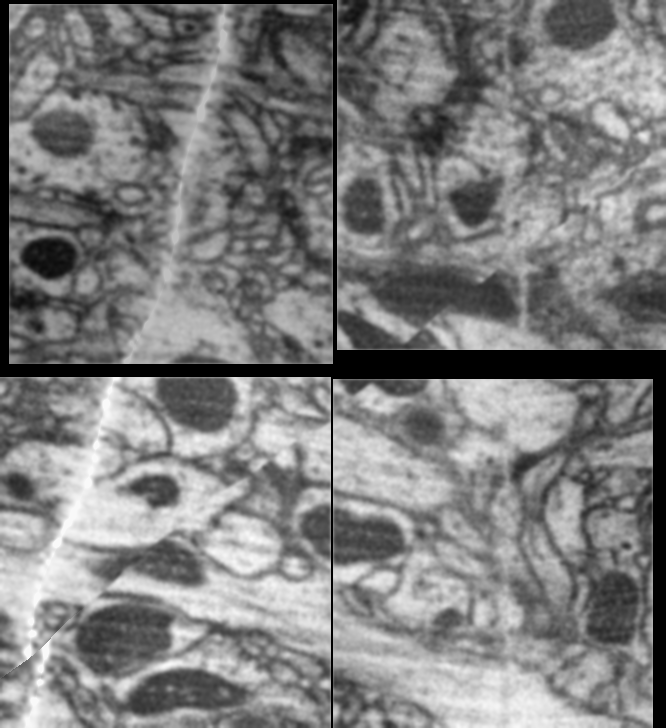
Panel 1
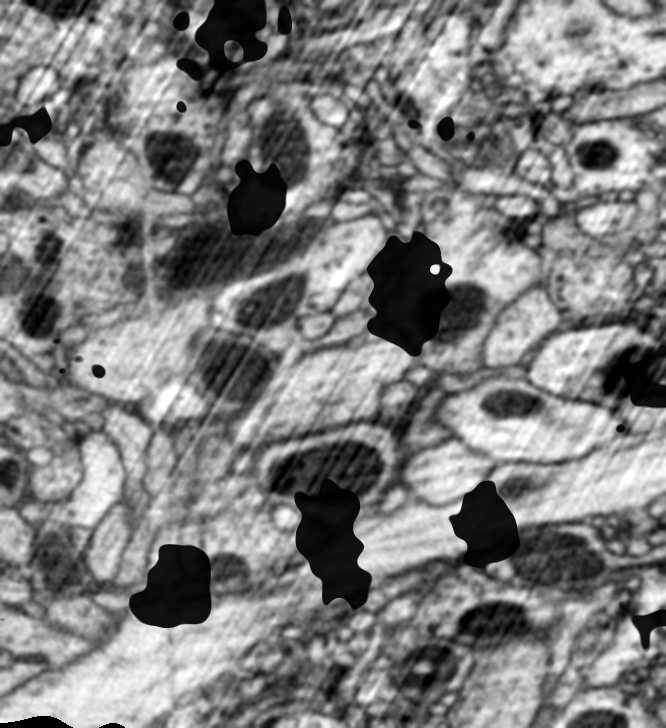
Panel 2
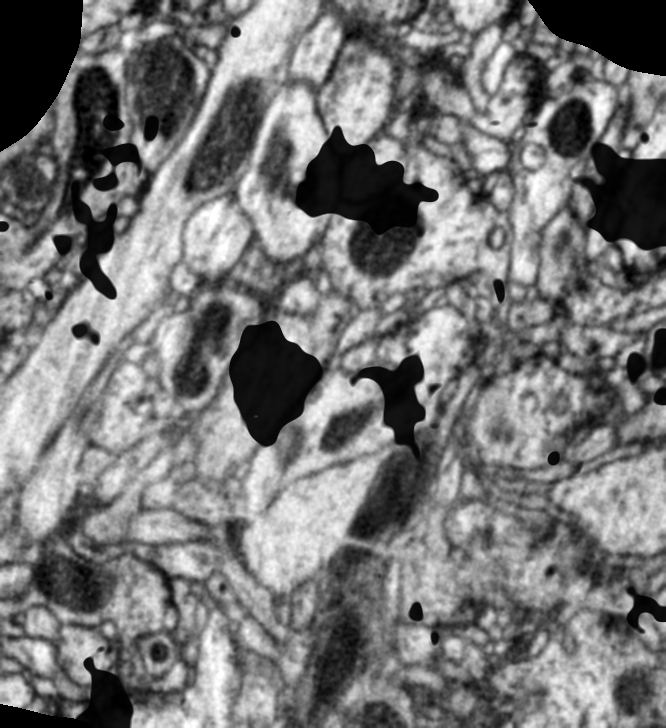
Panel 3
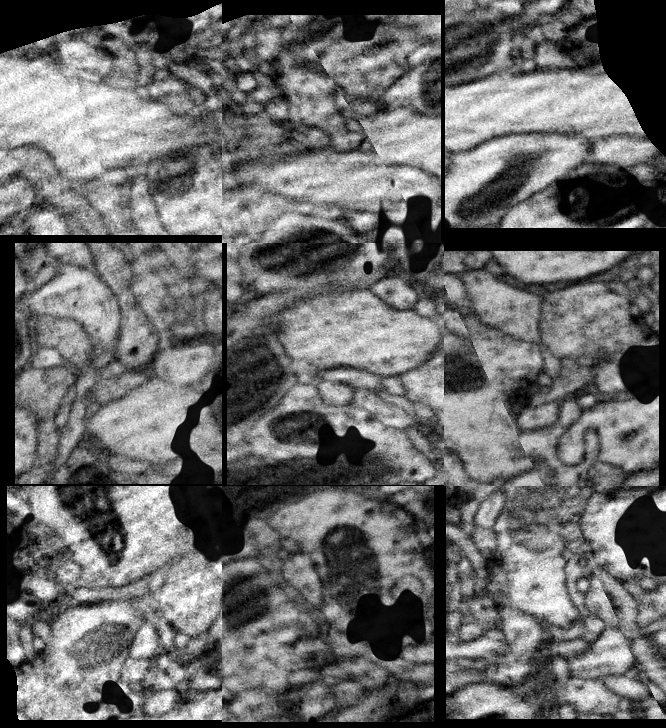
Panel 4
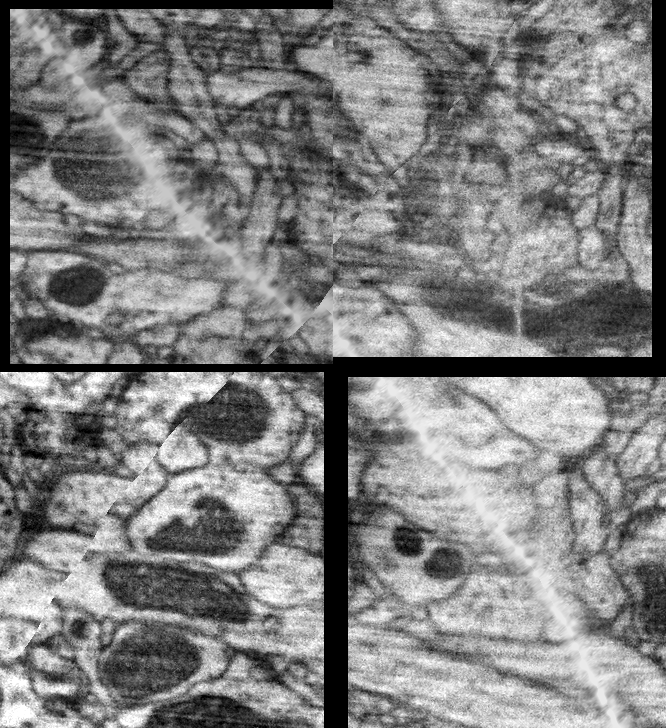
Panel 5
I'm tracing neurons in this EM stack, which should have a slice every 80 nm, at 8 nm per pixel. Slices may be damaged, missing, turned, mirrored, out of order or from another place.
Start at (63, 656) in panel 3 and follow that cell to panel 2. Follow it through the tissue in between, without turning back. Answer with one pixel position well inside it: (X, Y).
(4, 536)

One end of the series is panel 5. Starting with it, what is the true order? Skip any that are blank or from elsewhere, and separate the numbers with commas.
5, 3, 1, 2, 4

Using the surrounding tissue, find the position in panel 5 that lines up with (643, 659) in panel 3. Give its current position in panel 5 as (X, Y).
(551, 18)

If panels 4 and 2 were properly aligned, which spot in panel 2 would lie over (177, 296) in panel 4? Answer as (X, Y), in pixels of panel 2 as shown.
(184, 472)

